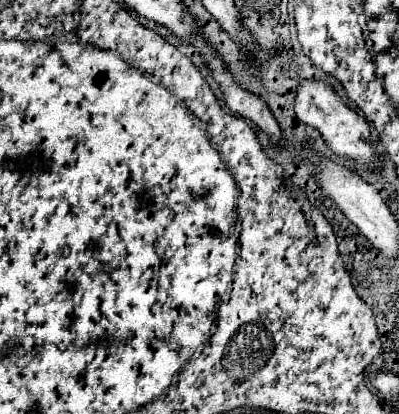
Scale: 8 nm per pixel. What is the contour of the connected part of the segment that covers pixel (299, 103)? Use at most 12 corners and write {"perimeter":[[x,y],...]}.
{"perimeter":[[302,80],[298,122],[336,154],[376,166],[368,122],[330,84]]}

